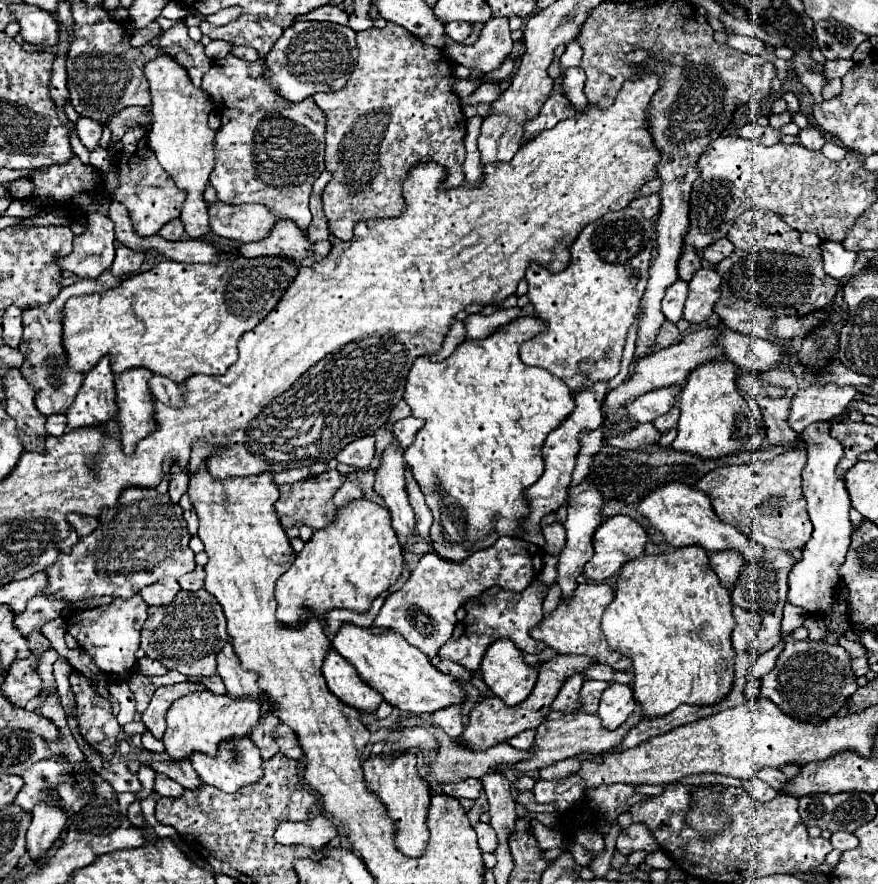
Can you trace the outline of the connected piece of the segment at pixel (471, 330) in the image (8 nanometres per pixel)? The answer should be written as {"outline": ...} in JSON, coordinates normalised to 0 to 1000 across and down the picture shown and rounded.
{"outline":[[[579,348],[579,351],[565,351],[560,355],[538,355],[528,362],[531,371],[531,385],[551,385],[551,380],[565,376],[569,369],[583,364],[592,355],[592,348]]]}

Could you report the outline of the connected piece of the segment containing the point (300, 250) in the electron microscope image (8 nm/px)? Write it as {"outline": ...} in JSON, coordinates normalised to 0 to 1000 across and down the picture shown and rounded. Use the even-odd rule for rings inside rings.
{"outline":[[[319,249],[305,269],[287,276],[276,276],[273,285],[278,292],[321,290],[335,299],[342,299],[346,292],[355,290],[355,274],[344,260],[339,260],[337,253],[330,249]]]}

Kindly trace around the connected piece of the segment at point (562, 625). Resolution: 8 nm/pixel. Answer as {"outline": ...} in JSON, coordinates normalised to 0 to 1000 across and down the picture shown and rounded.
{"outline":[[[658,661],[654,674],[647,681],[638,681],[624,697],[620,697],[617,704],[604,713],[606,715],[604,719],[608,724],[622,726],[626,733],[636,735],[636,740],[670,740],[686,751],[695,751],[702,758],[715,758],[720,753],[720,747],[697,735],[690,729],[690,722],[683,710],[686,692],[697,676],[699,667],[692,661]]]}

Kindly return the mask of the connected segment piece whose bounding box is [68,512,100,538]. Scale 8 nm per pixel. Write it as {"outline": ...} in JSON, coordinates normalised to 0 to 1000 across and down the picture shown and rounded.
{"outline":[[[84,579],[77,584],[77,590],[84,595],[84,600],[87,600],[87,604],[91,609],[107,602],[112,597],[112,593],[114,593],[112,586],[107,586],[107,584],[93,584],[93,581],[84,581]]]}

